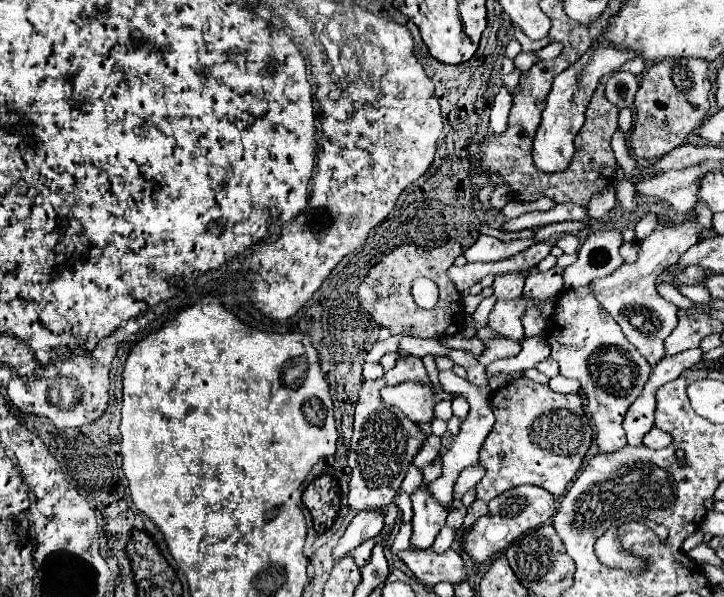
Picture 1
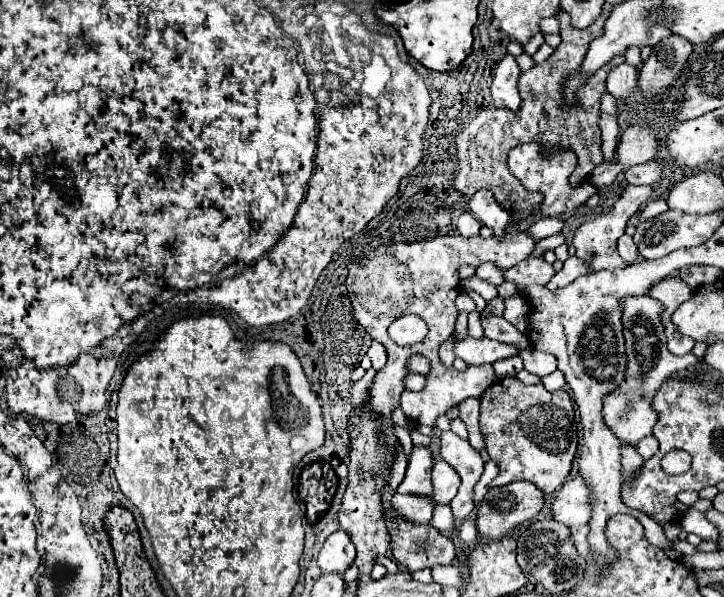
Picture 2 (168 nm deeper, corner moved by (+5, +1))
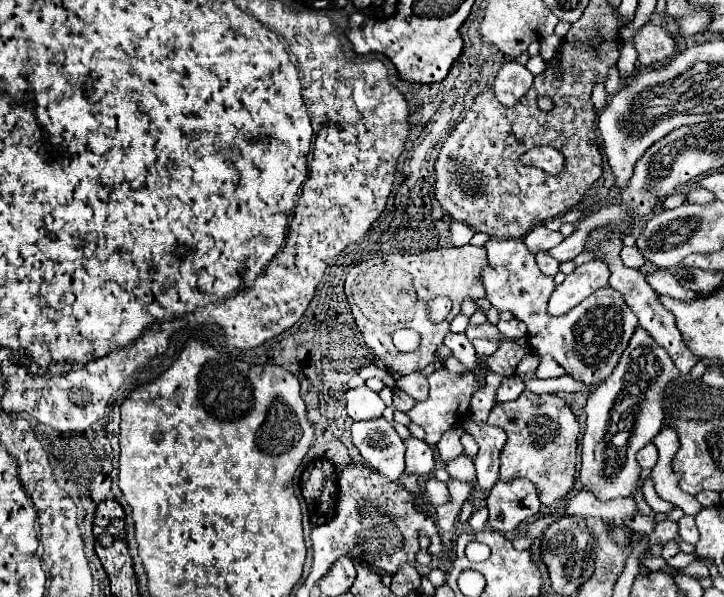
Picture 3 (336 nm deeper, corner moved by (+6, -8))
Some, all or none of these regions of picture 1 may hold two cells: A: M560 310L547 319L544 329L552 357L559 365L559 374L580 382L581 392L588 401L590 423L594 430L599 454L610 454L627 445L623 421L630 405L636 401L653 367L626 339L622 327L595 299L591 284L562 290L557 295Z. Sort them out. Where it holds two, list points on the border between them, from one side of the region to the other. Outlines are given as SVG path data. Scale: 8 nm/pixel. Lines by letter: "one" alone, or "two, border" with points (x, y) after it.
A: one

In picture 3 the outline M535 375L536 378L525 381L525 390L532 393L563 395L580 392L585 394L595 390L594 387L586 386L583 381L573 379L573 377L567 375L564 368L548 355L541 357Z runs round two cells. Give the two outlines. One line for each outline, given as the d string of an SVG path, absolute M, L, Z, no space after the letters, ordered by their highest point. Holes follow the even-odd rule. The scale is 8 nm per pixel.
M545 355L541 357L540 364L538 365L538 368L536 368L535 375L536 378L549 379L563 377L567 374L564 368L556 363L554 358Z
M569 375L558 378L533 378L525 381L525 390L532 393L543 394L568 394L580 392L581 394L594 392L594 387L586 386L583 381L573 379Z

